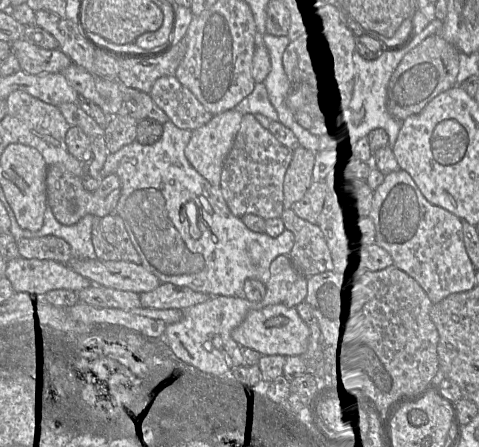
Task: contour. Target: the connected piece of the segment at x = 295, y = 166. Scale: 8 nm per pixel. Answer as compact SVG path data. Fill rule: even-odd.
M302 146L292 152L292 160L286 170L283 183L284 209L303 198L313 181L315 152Z

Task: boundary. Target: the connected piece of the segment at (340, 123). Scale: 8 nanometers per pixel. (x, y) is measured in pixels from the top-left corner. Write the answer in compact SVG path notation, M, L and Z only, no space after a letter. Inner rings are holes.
M434 19L420 32L413 36L412 42L403 50L397 52L384 52L374 60L366 60L359 54L353 54L353 78L354 92L348 107L335 116L330 116L325 121L328 129L318 136L320 145L327 146L333 150L352 150L354 145L361 140L367 139L368 134L376 129L382 128L388 135L388 145L393 148L401 122L392 117L386 106L387 88L390 78L399 65L402 58L414 47L421 44L427 37L436 35L442 29L443 21Z

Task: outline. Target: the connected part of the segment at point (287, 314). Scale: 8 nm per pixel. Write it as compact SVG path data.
M284 304L268 305L251 310L244 320L232 330L234 341L242 347L251 348L261 355L301 355L308 347L310 329L299 316L295 307Z

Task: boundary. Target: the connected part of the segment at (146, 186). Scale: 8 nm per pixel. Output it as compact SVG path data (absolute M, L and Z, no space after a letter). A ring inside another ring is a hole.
M171 120L163 124L163 133L161 138L152 145L143 145L138 141L123 146L115 153L110 153L102 168L102 178L116 174L121 181L121 194L117 206L115 208L118 214L125 223L130 239L137 250L142 265L153 275L155 275L161 283L170 283L179 287L187 287L196 292L201 292L215 296L234 296L244 297L244 283L247 279L256 279L266 284L270 278L270 265L271 262L279 255L289 255L294 245L294 235L291 231L285 229L279 236L271 237L266 232L258 233L251 231L243 223L242 218L233 215L223 197L220 187L211 185L196 169L190 164L186 155L185 148L192 136L193 130L185 130L178 128ZM252 241L257 241L263 247L263 256L258 264L252 263L248 256L248 245Z

